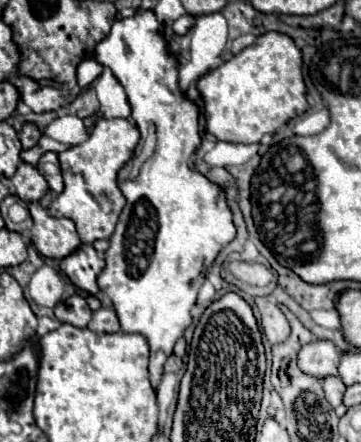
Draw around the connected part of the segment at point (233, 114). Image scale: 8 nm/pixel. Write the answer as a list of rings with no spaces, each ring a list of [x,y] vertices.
[[[278,31],[260,35],[254,45],[200,77],[198,89],[204,99],[208,131],[228,143],[258,143],[266,133],[274,133],[282,123],[308,109],[302,79],[302,51],[292,37]]]

